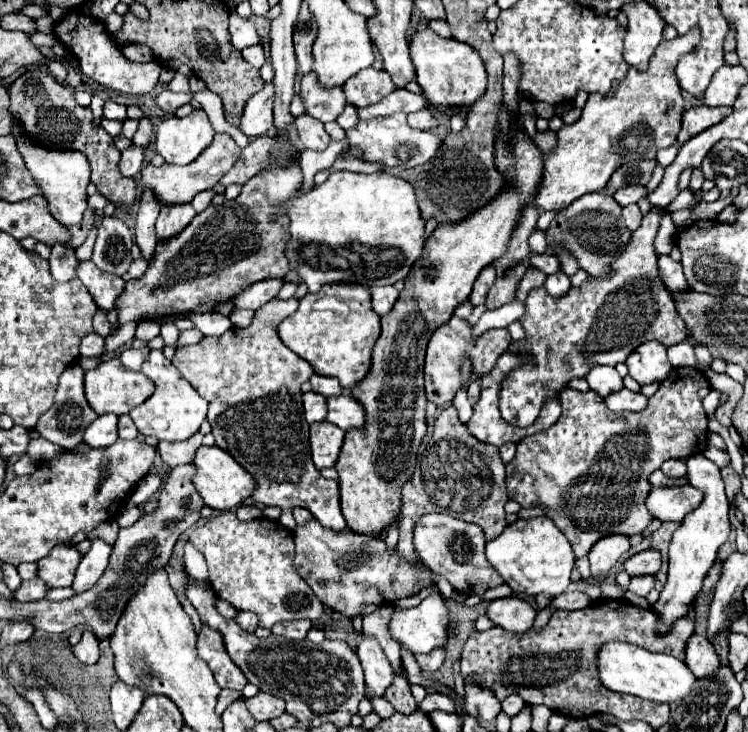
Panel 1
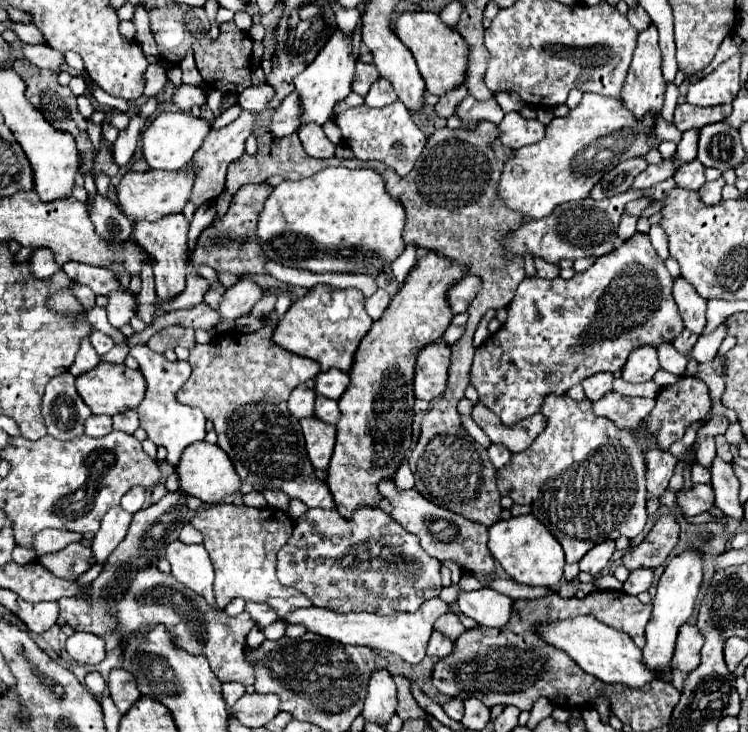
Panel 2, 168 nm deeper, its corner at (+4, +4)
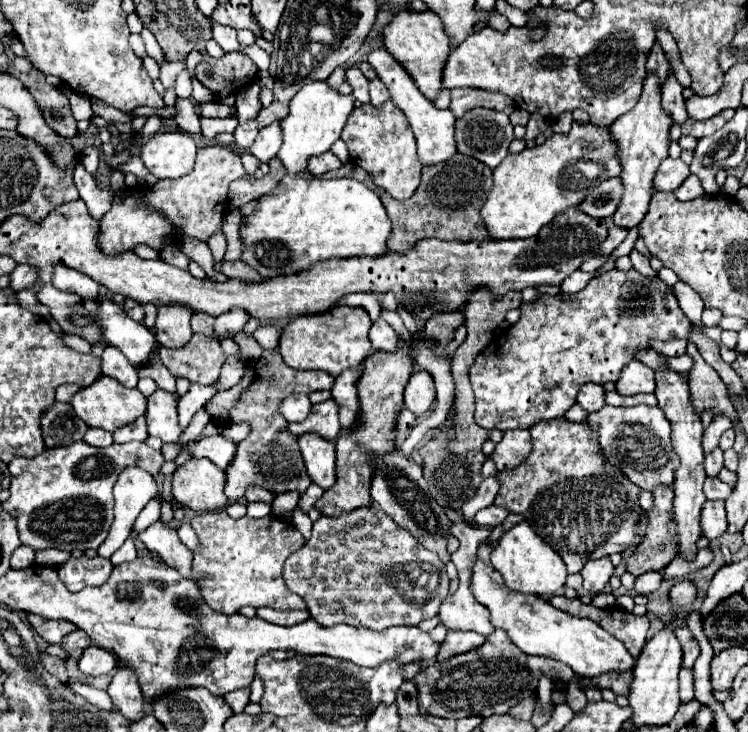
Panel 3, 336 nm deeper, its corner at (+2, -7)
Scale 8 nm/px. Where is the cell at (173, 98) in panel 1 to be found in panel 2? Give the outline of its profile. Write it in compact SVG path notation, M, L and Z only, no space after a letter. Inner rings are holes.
M180 85L176 87L174 95L172 95L172 103L182 109L182 111L190 111L194 105L204 105L206 97L204 97L204 89L202 87L194 87L194 85Z

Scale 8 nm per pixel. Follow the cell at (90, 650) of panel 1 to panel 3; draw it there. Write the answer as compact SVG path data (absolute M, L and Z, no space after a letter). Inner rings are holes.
M90 646L84 650L78 666L86 676L102 676L116 668L116 656L100 646Z

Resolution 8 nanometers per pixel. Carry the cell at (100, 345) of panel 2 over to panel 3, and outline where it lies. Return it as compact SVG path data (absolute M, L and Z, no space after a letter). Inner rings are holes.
M108 346L102 354L102 374L118 380L126 388L136 388L138 384L138 372L128 364L124 354L118 352L118 348Z

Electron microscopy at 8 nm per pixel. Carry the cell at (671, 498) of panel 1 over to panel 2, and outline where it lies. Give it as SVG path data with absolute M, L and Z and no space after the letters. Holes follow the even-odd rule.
M710 483L682 489L676 493L676 497L678 497L678 507L686 517L694 517L714 507L714 491L710 489Z

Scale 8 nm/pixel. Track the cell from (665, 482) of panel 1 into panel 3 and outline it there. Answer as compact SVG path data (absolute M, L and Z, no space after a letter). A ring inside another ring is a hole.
M707 477L704 482L704 494L708 500L726 500L731 493L730 485L720 481L717 477Z

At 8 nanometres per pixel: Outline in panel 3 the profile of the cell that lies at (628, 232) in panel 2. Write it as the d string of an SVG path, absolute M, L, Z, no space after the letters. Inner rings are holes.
M632 250L630 260L632 260L632 264L634 264L634 270L638 270L642 276L648 276L648 278L656 278L656 276L658 276L658 272L652 270L648 258L644 258L638 250Z

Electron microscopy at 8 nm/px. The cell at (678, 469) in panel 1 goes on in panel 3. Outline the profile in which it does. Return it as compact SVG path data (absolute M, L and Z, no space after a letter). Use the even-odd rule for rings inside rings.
M604 406L602 410L588 414L586 424L598 432L598 446L602 456L610 460L612 466L620 468L620 472L632 484L644 490L652 490L656 486L672 486L678 460L670 442L670 424L658 406Z

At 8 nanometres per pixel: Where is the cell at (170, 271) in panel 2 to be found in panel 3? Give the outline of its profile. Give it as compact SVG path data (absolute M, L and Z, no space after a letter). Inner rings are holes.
M176 306L158 308L158 318L156 318L158 344L166 348L184 348L194 334L190 328L190 316L192 312L184 312L184 308Z

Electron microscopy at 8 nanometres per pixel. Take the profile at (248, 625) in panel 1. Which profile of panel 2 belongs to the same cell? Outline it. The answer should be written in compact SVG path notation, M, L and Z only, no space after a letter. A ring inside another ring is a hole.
M246 603L246 613L258 627L268 627L278 619L278 615L268 605L260 605L260 603Z

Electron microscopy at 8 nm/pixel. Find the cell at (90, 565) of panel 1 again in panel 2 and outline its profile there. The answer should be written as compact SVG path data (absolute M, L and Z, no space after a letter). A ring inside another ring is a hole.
M114 507L114 509L110 509L104 515L100 531L92 539L92 557L94 557L94 563L102 565L108 559L108 555L118 547L118 543L126 535L126 529L130 525L130 517L132 515L126 513L126 511L122 511L120 507Z

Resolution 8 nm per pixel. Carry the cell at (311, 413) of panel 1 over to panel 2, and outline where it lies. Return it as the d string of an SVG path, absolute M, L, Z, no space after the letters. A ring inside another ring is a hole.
M298 385L288 399L288 409L298 419L314 417L314 401L316 401L316 393L306 385Z

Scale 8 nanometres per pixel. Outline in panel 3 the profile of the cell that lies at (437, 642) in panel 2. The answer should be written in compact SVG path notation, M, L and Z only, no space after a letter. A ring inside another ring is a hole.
M448 632L446 640L440 646L440 654L436 660L448 660L450 656L470 652L486 642L484 636L478 636L476 632Z

